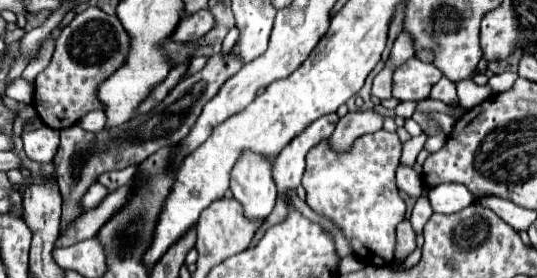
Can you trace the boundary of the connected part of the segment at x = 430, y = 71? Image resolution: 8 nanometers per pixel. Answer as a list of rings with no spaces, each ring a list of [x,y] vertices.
[[[409,59],[393,73],[393,97],[401,101],[427,99],[431,87],[439,79],[441,71],[435,65],[421,63],[419,59]]]

